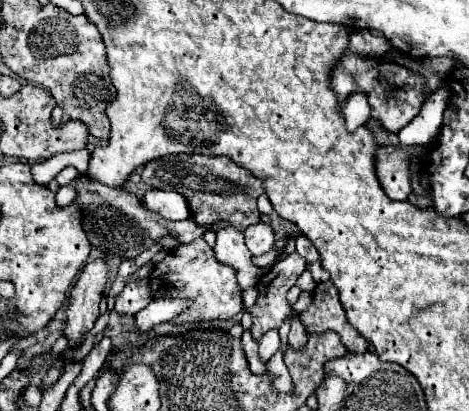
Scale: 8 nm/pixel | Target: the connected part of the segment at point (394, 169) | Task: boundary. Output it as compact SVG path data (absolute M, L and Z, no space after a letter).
M404 146L378 148L374 158L376 158L376 176L386 196L390 196L390 200L396 200L396 202L406 200L412 188L408 180L410 156L404 152Z

